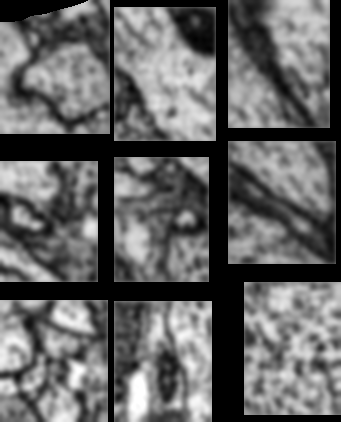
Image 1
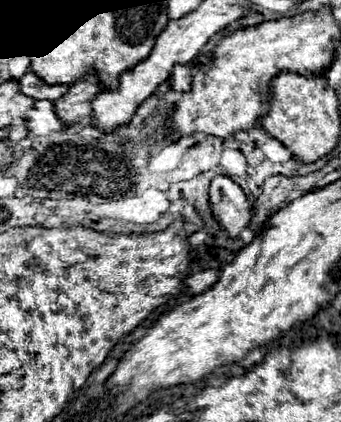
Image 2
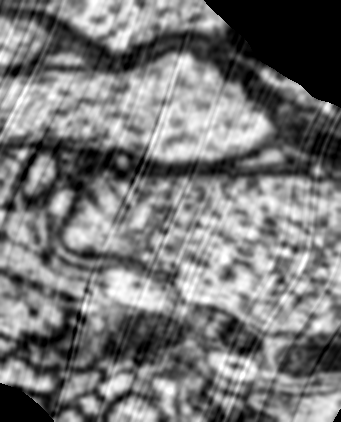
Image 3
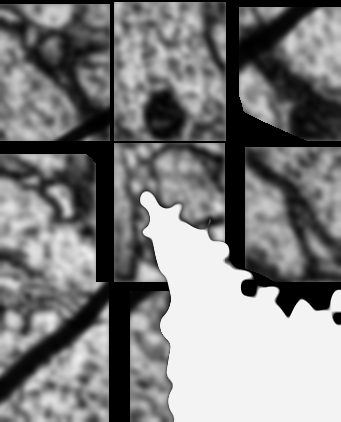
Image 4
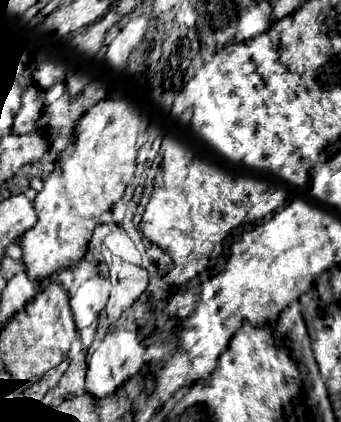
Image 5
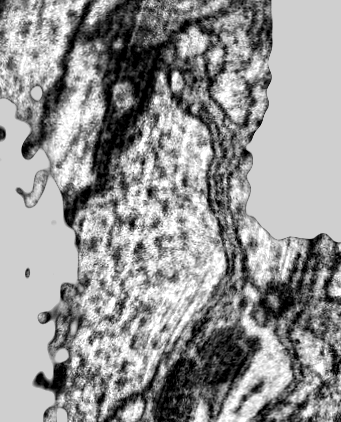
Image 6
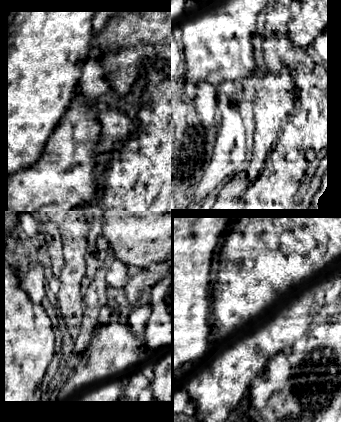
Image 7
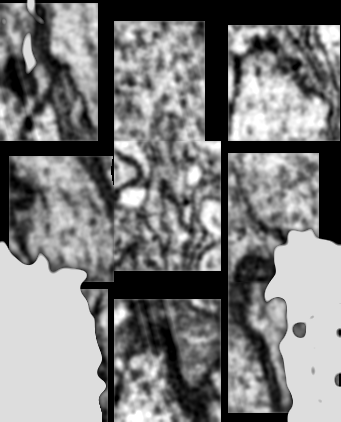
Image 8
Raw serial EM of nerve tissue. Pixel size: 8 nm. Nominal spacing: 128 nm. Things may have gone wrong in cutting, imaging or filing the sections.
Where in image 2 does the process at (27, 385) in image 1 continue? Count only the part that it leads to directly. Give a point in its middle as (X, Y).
(31, 86)

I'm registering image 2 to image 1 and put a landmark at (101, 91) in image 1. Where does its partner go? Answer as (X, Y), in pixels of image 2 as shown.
(297, 150)

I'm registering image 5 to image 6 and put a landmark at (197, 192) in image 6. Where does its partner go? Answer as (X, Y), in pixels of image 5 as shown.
(171, 184)

